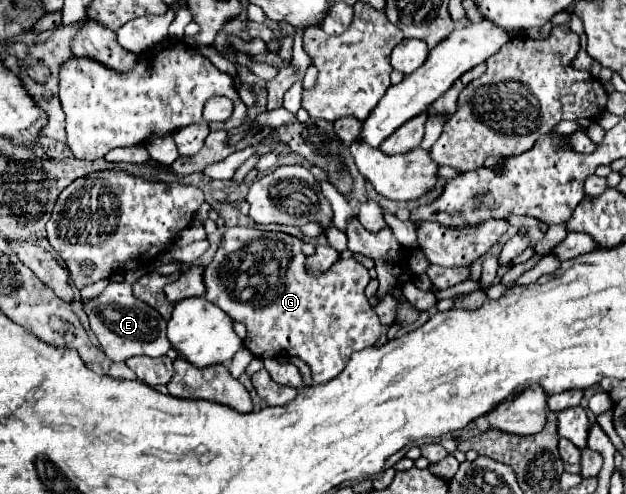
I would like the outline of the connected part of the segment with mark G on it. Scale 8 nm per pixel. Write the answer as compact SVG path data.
M229 227L223 233L213 261L205 267L205 299L213 301L213 305L221 307L221 311L225 311L231 319L241 321L247 327L245 347L255 357L297 357L309 365L313 383L327 383L343 371L351 353L379 341L381 323L363 293L369 283L369 273L361 263L355 259L339 259L327 273L315 277L303 269L305 255L301 253L301 245L301 239L287 233L259 231L253 227Z

